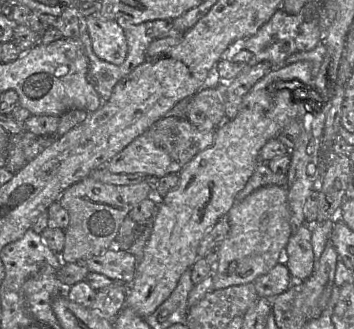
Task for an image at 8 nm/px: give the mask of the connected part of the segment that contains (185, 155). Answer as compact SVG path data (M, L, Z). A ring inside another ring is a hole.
M167 115L135 138L103 167L114 174L140 174L156 178L178 174L199 152L212 144L215 132L216 130L200 130L185 117Z

